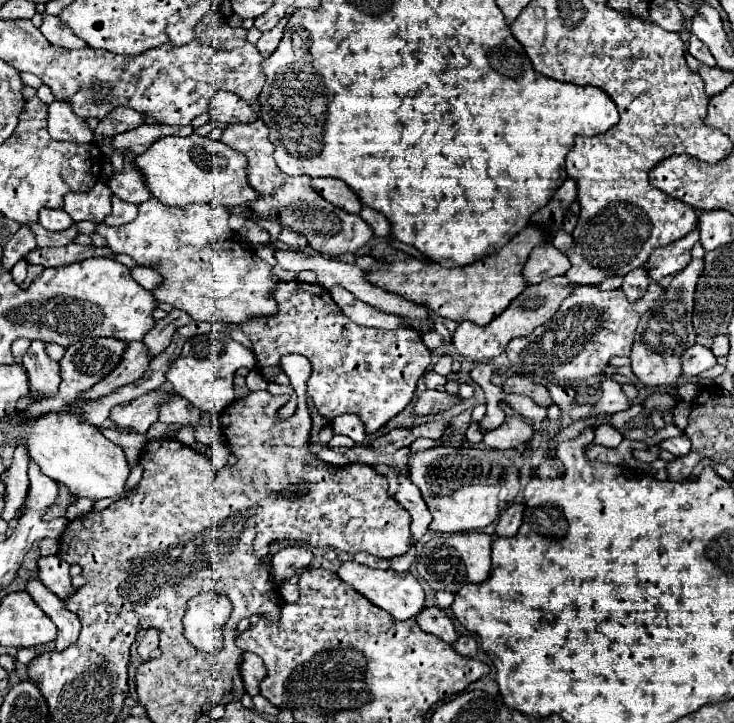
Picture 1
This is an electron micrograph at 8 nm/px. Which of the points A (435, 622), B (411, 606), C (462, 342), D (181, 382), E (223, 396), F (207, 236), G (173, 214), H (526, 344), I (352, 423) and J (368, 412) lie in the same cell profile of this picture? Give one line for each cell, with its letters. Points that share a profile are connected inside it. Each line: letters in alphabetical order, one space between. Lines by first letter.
A
B
C
D E
F G
H
I
J

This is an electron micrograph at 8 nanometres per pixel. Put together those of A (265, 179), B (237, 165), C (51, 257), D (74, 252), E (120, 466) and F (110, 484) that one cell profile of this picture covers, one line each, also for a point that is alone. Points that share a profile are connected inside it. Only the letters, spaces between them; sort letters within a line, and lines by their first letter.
A
B
C D
E F

